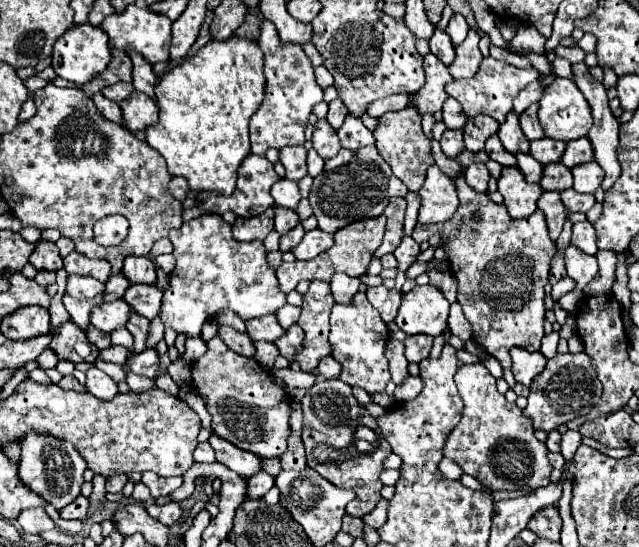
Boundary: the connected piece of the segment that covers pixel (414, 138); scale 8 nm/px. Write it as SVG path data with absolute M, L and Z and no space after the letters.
M407 107L403 111L391 111L377 119L377 129L373 131L377 139L377 151L385 159L385 163L391 167L393 175L399 177L409 191L419 191L425 181L425 171L429 165L433 165L431 157L431 143L421 131L421 117L413 107Z

